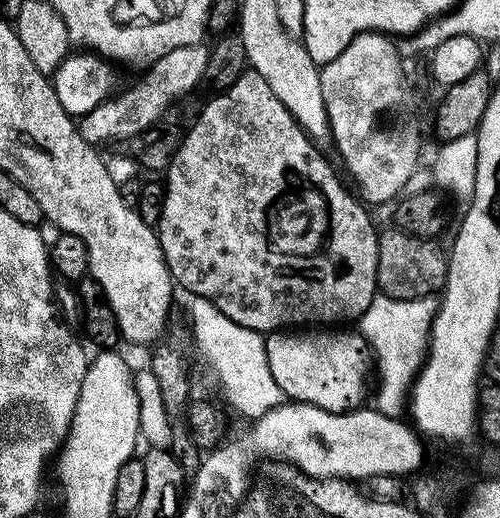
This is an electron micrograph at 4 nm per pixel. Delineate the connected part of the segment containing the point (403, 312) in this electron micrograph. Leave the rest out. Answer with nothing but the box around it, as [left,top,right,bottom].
[360,293,438,418]

